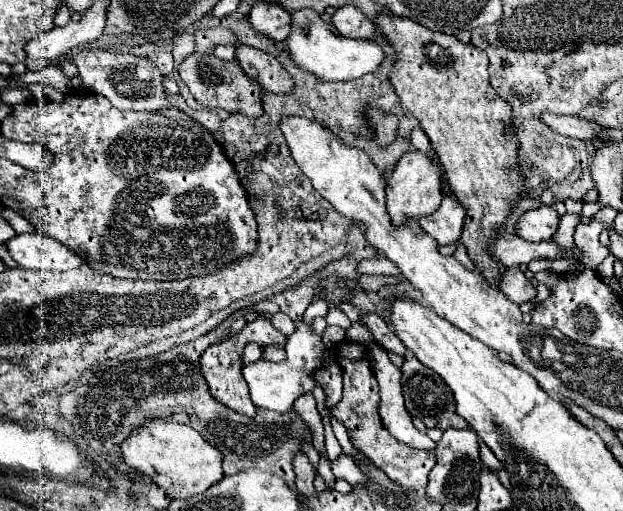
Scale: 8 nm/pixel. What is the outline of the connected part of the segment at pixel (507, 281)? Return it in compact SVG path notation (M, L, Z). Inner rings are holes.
M509 267L501 275L501 281L497 285L511 301L515 303L527 303L537 297L537 289L531 285L531 281L525 277L525 273L519 267Z

